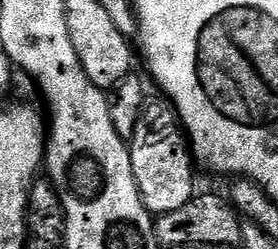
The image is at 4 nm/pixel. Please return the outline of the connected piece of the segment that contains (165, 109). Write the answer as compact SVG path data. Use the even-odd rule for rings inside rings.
M150 98L141 110L139 125L135 125L133 138L128 140L131 169L141 200L150 215L156 217L171 213L182 205L187 205L195 194L193 188L193 163L187 136L178 120L172 103L164 98Z

